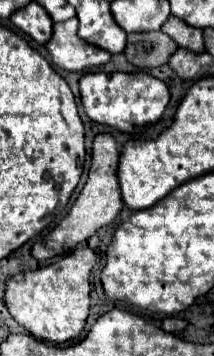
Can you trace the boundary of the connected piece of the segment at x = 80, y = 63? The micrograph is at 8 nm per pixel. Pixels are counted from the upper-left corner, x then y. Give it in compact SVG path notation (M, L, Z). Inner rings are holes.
M77 18L59 22L53 26L53 38L47 42L47 50L53 62L69 72L91 72L105 66L111 54L103 52L77 36Z

